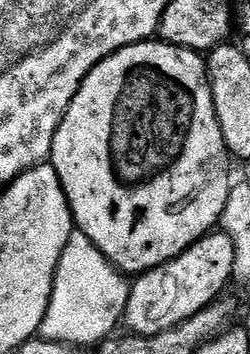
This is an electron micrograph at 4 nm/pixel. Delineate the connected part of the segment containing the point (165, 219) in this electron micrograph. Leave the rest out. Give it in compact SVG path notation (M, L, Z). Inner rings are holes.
M151 38L140 44L129 44L128 47L104 58L87 74L76 98L72 98L72 102L56 130L50 160L70 203L77 231L83 232L119 272L123 274L151 272L154 268L168 263L169 260L175 260L177 256L191 248L201 236L209 236L219 227L232 187L232 179L230 180L232 157L226 151L224 134L220 130L220 122L216 118L214 99L210 89L210 76L206 73L206 60L199 53L187 48L181 48L175 44L165 44L161 38Z

